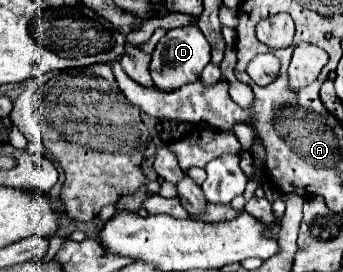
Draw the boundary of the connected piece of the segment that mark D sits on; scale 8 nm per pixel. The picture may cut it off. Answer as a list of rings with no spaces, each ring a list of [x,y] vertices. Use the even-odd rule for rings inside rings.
[[[182,27],[170,29],[156,45],[150,63],[150,75],[154,79],[154,87],[170,93],[172,89],[180,89],[186,83],[194,83],[200,79],[202,69],[210,63],[210,45],[204,39],[198,27]]]

